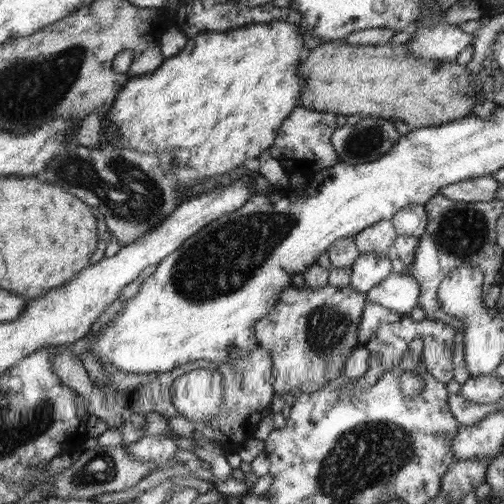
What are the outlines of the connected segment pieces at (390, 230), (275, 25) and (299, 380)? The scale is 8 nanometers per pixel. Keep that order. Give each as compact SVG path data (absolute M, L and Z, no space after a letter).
M383 220L369 226L353 237L360 254L376 254L388 256L393 250L398 233L391 220Z
M278 20L188 39L178 54L165 59L152 74L142 74L125 83L112 108L102 117L107 125L103 127L105 134L99 139L99 147L72 146L57 154L36 177L57 184L98 210L122 247L136 242L176 210L183 200L176 188L178 184L194 186L203 178L226 175L267 153L282 122L299 105L303 78L297 66L302 62L300 51L305 35L309 33L300 25Z
M289 286L282 290L278 303L268 315L255 324L255 342L270 352L272 358L272 385L276 398L286 398L299 393L314 392L326 383L338 379L344 369L345 358L359 346L357 334L367 296L352 287L301 288Z

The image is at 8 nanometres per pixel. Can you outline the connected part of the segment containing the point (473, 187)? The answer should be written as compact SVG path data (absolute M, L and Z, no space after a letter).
M486 175L444 186L437 193L462 202L488 202L496 198L502 185L503 182L497 181L492 175Z

